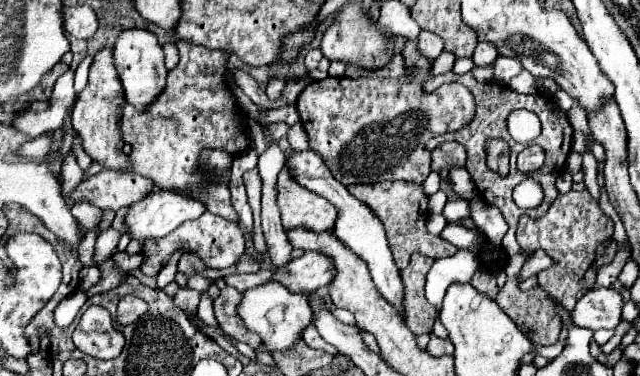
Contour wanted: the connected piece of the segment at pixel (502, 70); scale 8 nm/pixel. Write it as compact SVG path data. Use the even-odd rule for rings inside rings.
M497 57L497 61L495 61L495 79L499 83L509 83L509 79L519 75L521 71L523 71L523 65L519 63L519 59Z

